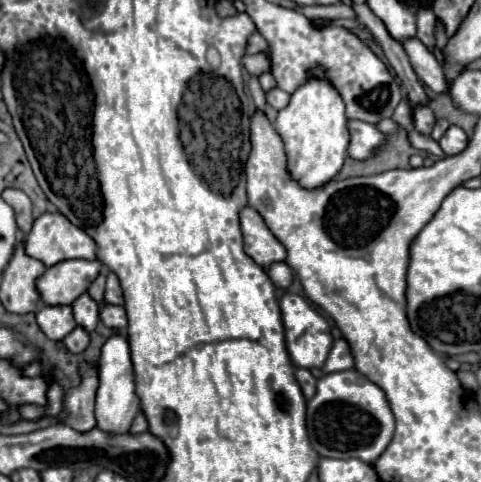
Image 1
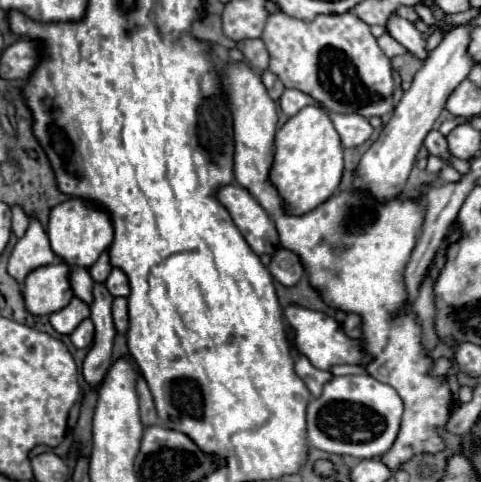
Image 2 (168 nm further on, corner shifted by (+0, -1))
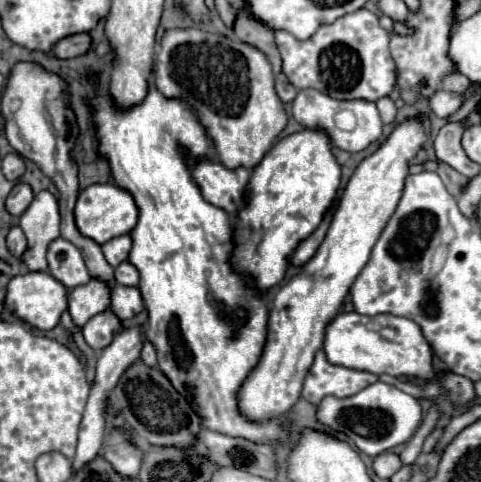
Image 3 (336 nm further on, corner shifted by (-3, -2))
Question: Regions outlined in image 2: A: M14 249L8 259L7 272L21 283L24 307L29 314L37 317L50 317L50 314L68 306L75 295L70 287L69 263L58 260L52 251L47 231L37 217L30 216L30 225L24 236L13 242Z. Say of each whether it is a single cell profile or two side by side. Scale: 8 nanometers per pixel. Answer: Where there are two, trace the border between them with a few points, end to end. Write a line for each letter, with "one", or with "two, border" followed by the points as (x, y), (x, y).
A: two, border (57, 260), (34, 269), (22, 283)

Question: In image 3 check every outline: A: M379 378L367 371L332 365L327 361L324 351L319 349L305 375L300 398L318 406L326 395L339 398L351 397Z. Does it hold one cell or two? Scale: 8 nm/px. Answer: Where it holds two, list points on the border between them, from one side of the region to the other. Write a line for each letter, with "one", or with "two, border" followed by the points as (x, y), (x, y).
A: one

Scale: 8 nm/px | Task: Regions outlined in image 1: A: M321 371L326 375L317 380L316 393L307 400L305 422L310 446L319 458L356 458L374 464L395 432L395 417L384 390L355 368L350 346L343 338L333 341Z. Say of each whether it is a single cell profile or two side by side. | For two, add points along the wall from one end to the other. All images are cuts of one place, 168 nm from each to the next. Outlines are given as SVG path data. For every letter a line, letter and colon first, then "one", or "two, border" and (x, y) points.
A: two, border (354, 368), (340, 370), (326, 374)

